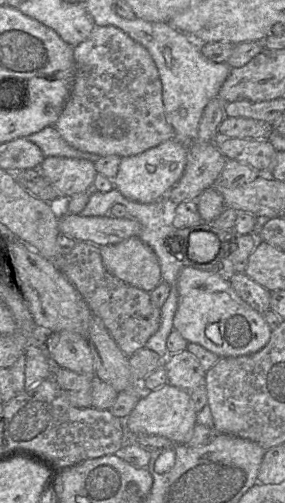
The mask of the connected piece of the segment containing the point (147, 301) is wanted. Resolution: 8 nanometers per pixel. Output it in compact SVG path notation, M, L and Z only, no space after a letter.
M77 241L71 252L61 256L55 265L81 294L92 314L102 320L119 348L128 357L146 346L148 339L158 331L161 325L161 308L152 304L149 292L110 274L104 267L100 247Z

